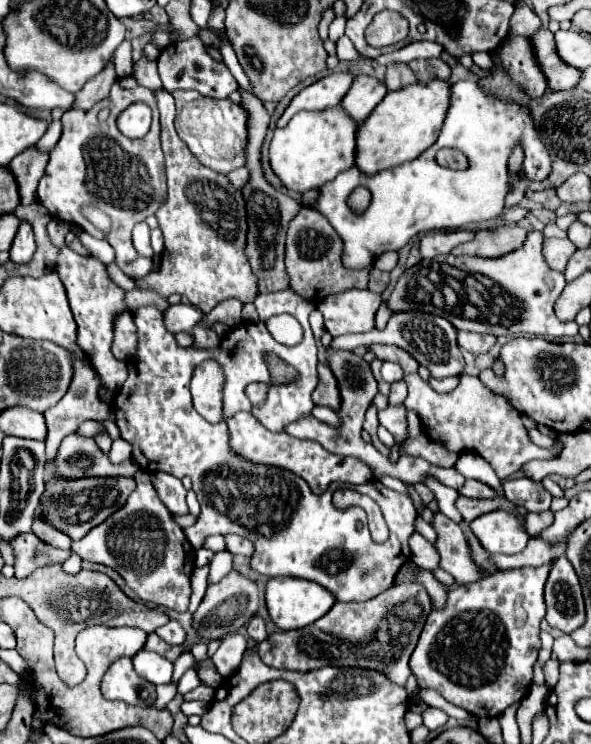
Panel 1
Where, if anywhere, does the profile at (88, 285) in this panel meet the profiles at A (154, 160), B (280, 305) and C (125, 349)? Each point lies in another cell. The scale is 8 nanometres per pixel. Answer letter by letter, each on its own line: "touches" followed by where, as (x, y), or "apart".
A: touches (61, 220)
B: touches (121, 384)
C: touches (113, 339)

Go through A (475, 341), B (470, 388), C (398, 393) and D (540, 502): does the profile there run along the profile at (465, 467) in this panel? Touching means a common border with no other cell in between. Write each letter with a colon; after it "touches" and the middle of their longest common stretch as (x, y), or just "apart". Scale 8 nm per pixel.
A: apart
B: touches (486, 460)
C: apart
D: touches (502, 488)

